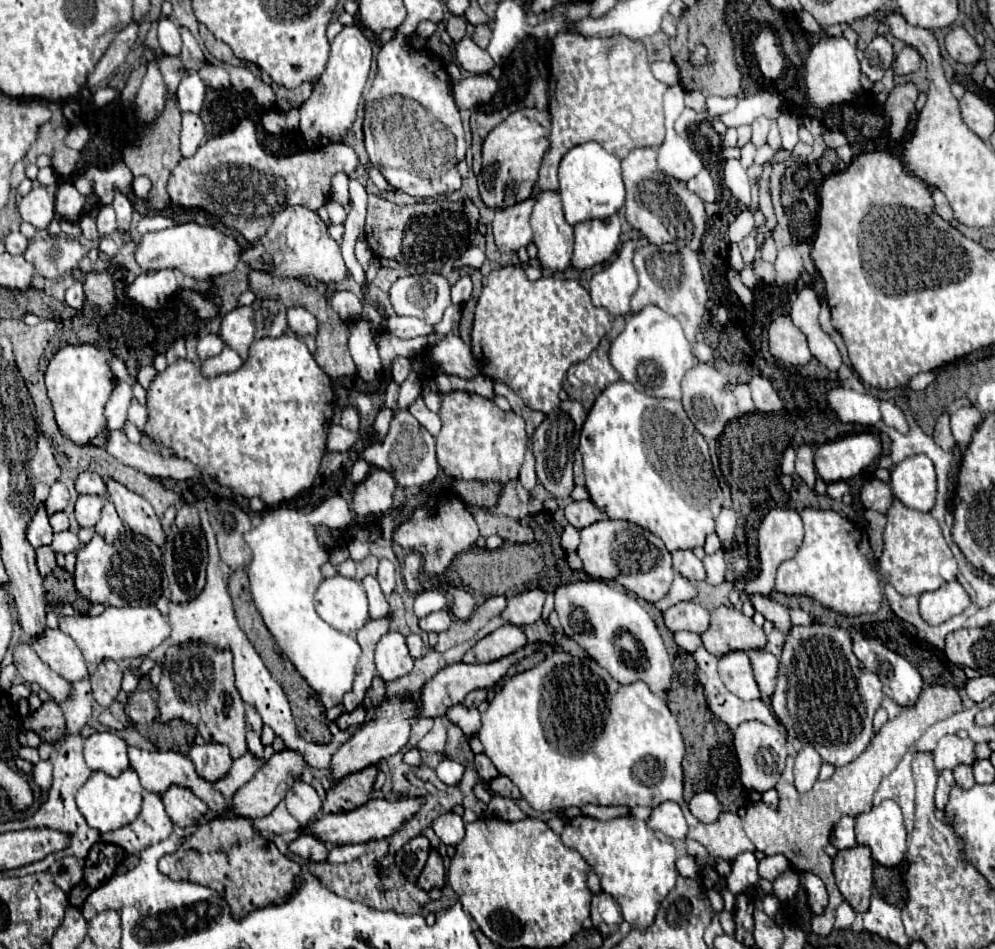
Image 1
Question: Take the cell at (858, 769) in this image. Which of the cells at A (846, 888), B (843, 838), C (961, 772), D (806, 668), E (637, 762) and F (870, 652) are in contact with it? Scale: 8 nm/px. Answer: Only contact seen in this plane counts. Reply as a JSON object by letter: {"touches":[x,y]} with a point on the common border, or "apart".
{"A":{"touches":[835,881]},"B":{"touches":[837,822]},"C":"apart","D":{"touches":[858,755]},"E":{"touches":[747,835]},"F":{"touches":[917,700]}}

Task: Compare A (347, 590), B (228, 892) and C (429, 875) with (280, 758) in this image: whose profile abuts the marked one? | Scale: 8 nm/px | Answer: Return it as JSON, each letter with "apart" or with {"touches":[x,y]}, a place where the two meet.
{"A":"apart","B":{"touches":[241,816]},"C":"apart"}

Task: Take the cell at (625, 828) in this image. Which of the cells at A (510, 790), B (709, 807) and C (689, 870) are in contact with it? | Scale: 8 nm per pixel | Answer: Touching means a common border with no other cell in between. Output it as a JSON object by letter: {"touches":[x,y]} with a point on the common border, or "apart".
{"A":"apart","B":"apart","C":{"touches":[674,866]}}

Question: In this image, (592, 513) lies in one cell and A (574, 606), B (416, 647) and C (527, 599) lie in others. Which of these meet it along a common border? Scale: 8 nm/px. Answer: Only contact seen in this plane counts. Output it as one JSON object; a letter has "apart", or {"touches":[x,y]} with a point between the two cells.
{"A":"apart","B":"apart","C":"apart"}

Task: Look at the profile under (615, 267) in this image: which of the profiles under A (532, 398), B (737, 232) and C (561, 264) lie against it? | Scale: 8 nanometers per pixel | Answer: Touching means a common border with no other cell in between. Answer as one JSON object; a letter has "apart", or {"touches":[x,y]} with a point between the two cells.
{"A":{"touches":[597,306]},"B":"apart","C":"apart"}

